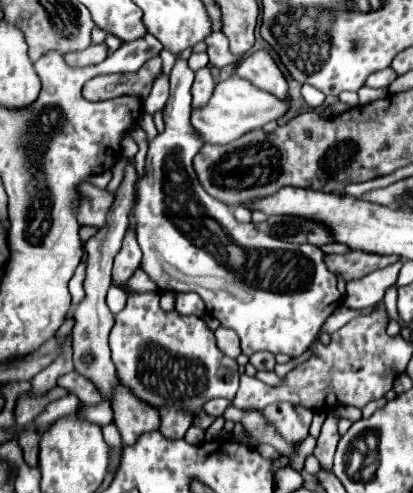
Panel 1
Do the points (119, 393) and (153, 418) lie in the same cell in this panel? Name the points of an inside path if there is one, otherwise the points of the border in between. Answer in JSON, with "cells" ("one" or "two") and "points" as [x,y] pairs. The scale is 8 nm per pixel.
{"cells":"one","points":[[136,407]]}

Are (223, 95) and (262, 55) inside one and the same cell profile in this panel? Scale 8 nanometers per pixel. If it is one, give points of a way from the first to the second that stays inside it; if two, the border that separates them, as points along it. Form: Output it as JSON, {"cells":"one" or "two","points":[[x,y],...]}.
{"cells":"two","points":[[233,73],[244,80],[249,80],[255,87],[269,92],[269,95],[277,96],[282,100],[287,99]]}

